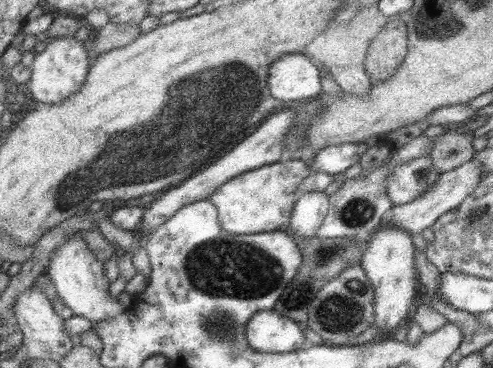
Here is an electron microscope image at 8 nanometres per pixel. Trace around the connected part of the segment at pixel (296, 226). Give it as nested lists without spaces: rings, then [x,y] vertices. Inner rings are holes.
[[[306,192],[295,200],[288,228],[294,233],[294,237],[312,239],[320,229],[327,211],[328,196],[324,192]]]

